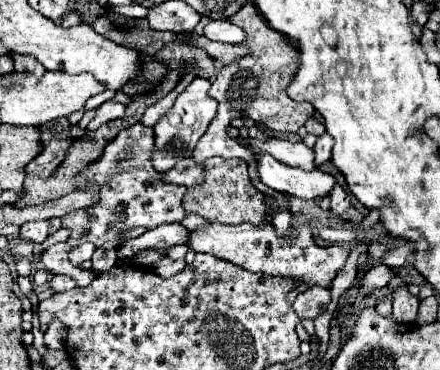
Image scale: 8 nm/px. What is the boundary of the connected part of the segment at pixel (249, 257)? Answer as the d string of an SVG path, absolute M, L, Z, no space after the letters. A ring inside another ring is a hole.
M303 215L295 217L295 229L293 235L279 239L275 235L275 229L271 223L263 227L255 227L251 223L241 225L219 225L209 223L203 229L189 231L187 247L195 253L209 253L213 257L231 261L237 267L243 267L251 273L267 273L267 275L281 275L281 277L293 277L297 281L305 281L309 285L321 285L331 287L337 271L345 265L349 257L349 247L319 247L315 245L311 237L311 227L305 221Z

